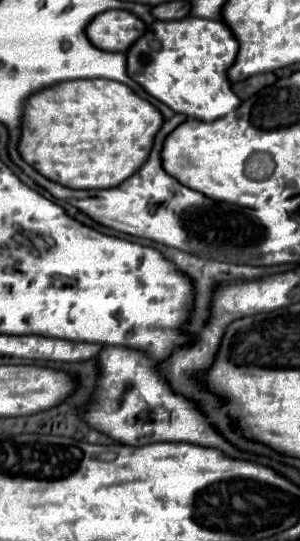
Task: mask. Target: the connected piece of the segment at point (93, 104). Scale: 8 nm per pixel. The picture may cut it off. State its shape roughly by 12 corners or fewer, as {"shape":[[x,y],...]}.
{"shape":[[59,82],[23,108],[17,150],[73,190],[147,160],[161,112],[125,84]]}

